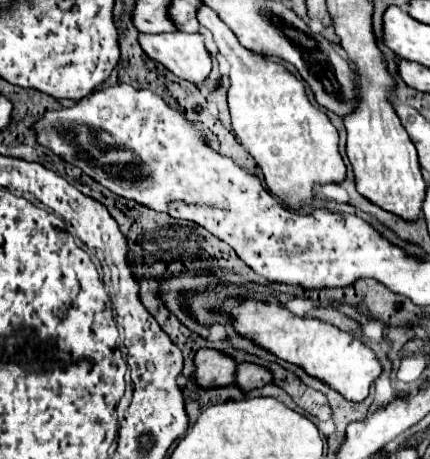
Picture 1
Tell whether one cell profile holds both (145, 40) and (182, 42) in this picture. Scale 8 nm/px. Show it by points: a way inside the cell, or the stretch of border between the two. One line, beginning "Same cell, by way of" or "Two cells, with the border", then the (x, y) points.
Same cell, by way of (164, 45)

